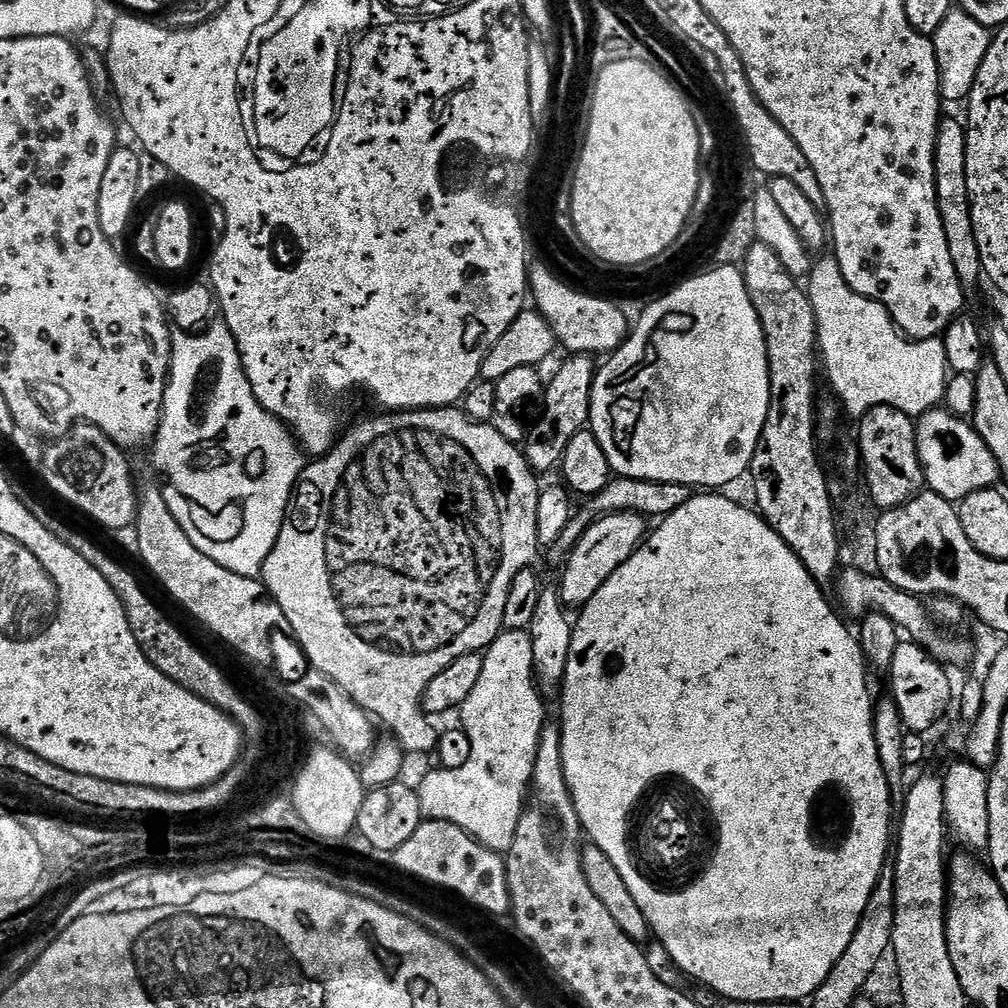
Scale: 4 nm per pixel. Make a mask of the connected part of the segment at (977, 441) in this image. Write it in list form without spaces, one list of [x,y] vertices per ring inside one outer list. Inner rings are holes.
[[[947,410],[925,412],[916,420],[918,458],[922,462],[925,485],[942,498],[953,502],[964,500],[983,488],[991,488],[1001,479],[994,454],[967,419]]]

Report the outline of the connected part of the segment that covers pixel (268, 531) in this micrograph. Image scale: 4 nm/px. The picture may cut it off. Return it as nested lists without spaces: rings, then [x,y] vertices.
[[[216,322],[199,334],[180,334],[175,337],[168,388],[164,392],[163,417],[160,421],[159,432],[154,437],[155,444],[156,464],[164,471],[164,476],[168,479],[168,484],[166,482],[163,485],[165,500],[169,504],[171,514],[181,524],[181,529],[189,536],[190,542],[202,554],[206,554],[208,558],[212,558],[214,562],[218,562],[219,566],[224,566],[226,570],[233,571],[234,574],[238,575],[259,577],[264,571],[266,558],[270,554],[270,550],[280,533],[280,528],[284,524],[284,518],[288,514],[300,473],[306,467],[306,456],[298,447],[293,433],[285,427],[277,416],[269,414],[258,402],[258,398],[244,373],[236,340],[230,334],[227,324]]]

